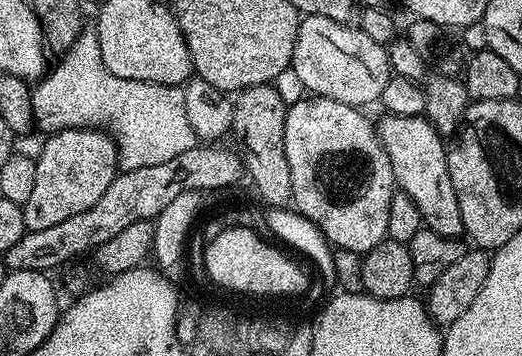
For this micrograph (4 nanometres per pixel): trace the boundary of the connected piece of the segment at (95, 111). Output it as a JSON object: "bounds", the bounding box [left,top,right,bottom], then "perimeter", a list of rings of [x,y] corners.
{"bounds":[30,29,196,171],"perimeter":[[[94,29],[82,30],[77,41],[63,55],[66,56],[63,57],[62,64],[55,71],[54,68],[47,70],[46,74],[33,84],[30,92],[37,130],[53,133],[77,127],[109,129],[114,144],[118,146],[120,167],[124,171],[144,169],[144,165],[160,165],[164,161],[172,161],[172,157],[180,157],[180,153],[196,146],[196,136],[188,121],[186,93],[182,87],[116,77],[116,73],[112,73],[112,69],[104,65],[104,57],[100,57],[100,41],[98,32]]]}

